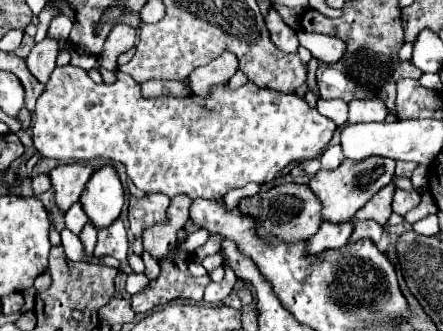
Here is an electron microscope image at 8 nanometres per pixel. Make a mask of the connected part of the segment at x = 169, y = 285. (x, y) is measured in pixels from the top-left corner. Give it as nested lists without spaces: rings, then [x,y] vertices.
[[[172,251],[172,257],[160,263],[162,271],[144,291],[132,295],[132,307],[136,313],[152,311],[158,305],[164,305],[172,299],[194,299],[202,301],[206,285],[212,281],[208,277],[192,277],[188,271],[188,261]]]

